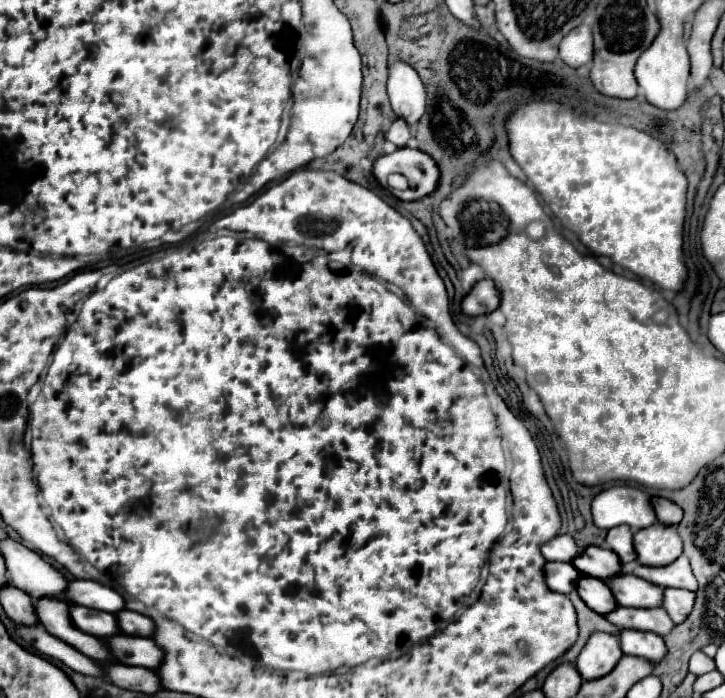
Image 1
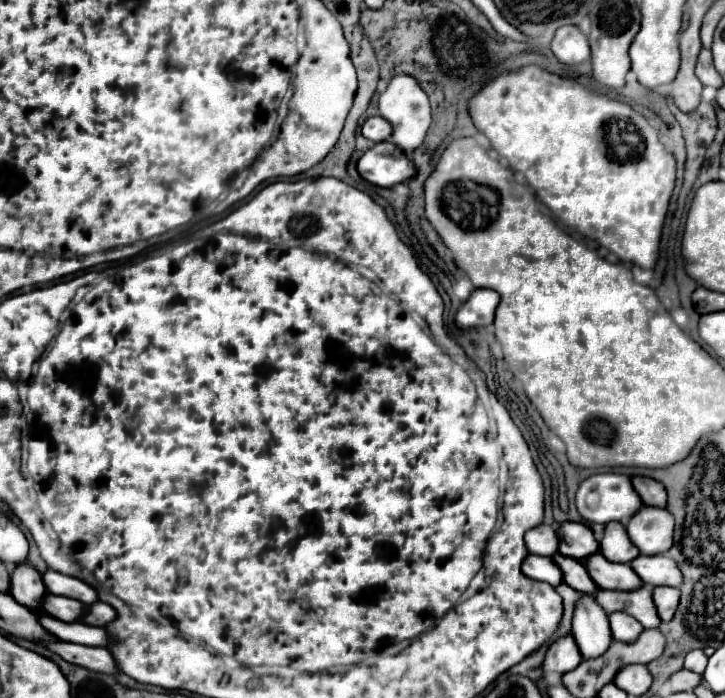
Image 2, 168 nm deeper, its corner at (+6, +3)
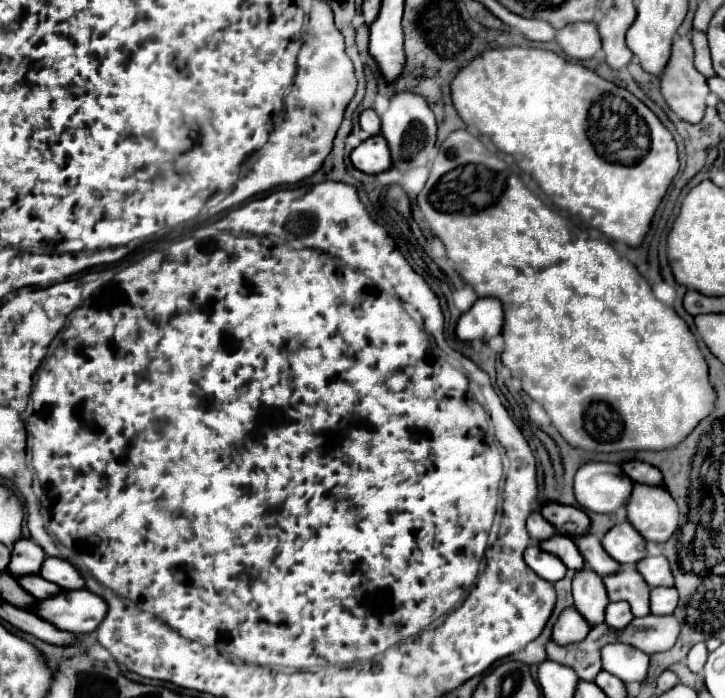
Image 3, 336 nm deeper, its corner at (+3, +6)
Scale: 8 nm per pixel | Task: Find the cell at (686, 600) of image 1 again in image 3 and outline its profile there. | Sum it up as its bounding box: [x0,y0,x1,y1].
[651,588,679,616]

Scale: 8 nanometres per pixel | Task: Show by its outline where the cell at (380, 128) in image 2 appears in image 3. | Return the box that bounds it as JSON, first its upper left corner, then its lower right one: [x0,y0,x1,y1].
[359,110,381,136]

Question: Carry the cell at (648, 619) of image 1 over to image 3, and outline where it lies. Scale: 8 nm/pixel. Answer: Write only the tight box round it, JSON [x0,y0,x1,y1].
[603,566,651,616]

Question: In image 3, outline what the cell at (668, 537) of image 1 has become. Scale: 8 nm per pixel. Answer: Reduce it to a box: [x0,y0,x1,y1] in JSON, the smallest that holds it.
[625,484,677,542]

